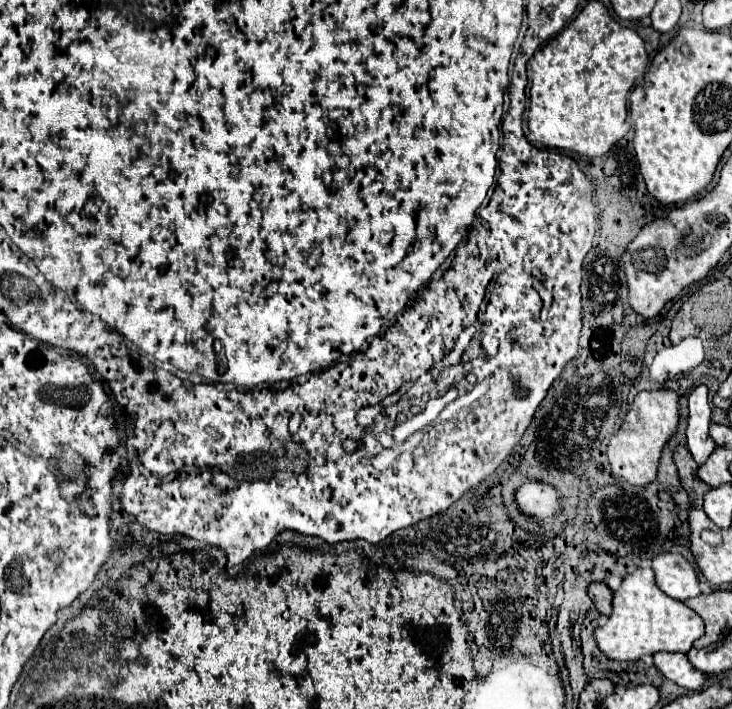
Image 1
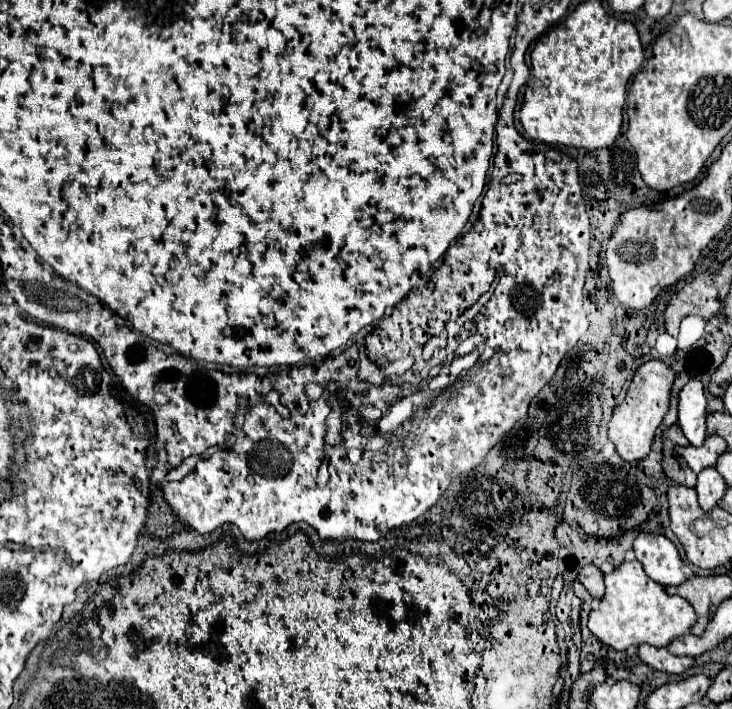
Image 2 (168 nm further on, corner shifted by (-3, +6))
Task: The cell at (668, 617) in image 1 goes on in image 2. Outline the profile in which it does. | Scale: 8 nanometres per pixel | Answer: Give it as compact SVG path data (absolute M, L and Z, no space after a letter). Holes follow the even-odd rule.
M633 560L621 562L611 574L605 574L605 594L599 606L589 614L589 630L599 642L615 650L627 650L639 644L667 646L673 638L689 632L695 620L697 616L685 598L677 594L669 596L665 588L651 580L643 572L643 566Z

